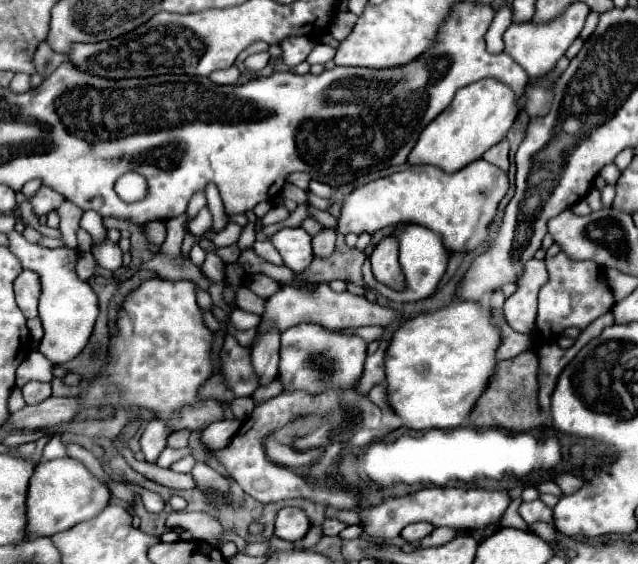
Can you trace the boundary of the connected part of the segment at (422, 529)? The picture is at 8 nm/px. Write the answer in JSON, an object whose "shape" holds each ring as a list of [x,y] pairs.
{"shape":[[[421,521],[421,523],[411,523],[411,525],[407,525],[407,527],[403,529],[401,537],[403,537],[405,541],[409,541],[409,543],[421,541],[421,539],[427,537],[429,531],[433,531],[433,529],[435,529],[435,527],[433,527],[431,523],[425,523],[425,521]]]}

